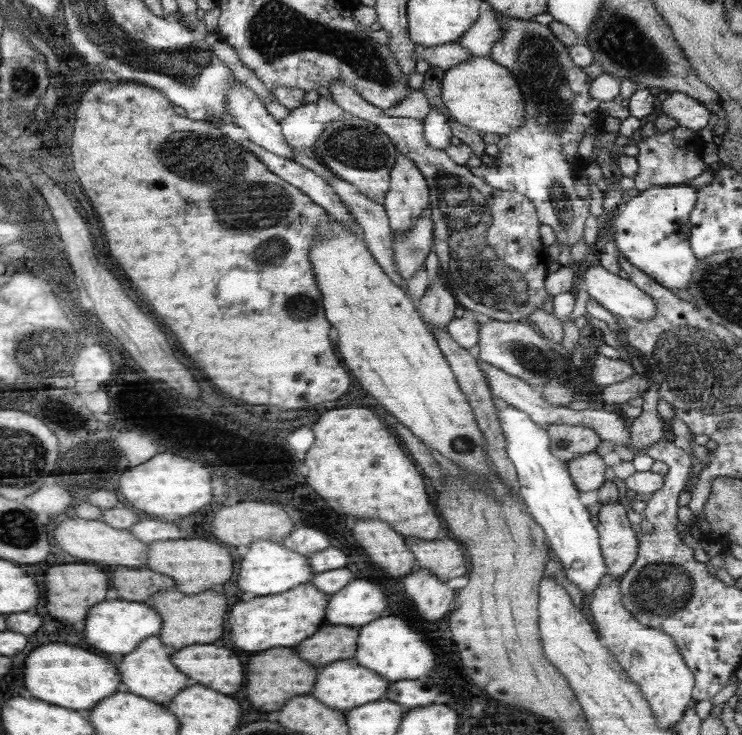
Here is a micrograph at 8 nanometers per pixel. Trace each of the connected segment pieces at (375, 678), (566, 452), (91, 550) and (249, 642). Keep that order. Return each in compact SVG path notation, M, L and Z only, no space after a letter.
M342 660L338 664L330 664L330 666L322 668L322 672L318 672L316 690L311 692L311 694L318 696L318 700L329 705L330 708L343 712L361 707L363 704L386 699L386 695L389 692L388 684L391 681L382 678L377 672L372 672L370 668L362 668L356 660L349 660L350 662Z
M548 425L546 432L550 433L554 456L566 462L574 460L576 456L596 451L601 438L592 428L586 428L585 425Z
M68 518L54 528L54 538L58 540L60 548L80 560L108 566L116 564L118 567L140 568L148 560L149 545L132 534L129 530L118 530L98 520L81 518Z
M310 583L277 595L254 598L250 602L238 602L230 610L230 638L238 644L238 650L262 652L278 646L296 646L310 638L322 624L326 614L328 594L320 592L317 585Z

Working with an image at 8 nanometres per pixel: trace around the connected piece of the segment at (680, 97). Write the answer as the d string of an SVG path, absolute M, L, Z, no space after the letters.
M682 92L669 93L664 102L657 103L657 111L677 120L678 126L699 131L708 124L709 108Z

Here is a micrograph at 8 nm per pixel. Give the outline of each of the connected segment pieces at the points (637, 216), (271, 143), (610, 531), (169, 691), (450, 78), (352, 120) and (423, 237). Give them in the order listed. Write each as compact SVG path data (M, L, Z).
M688 184L653 186L639 192L609 216L612 238L625 257L674 293L687 290L699 262L689 241L690 215L697 206L697 198L697 188Z
M244 83L235 84L226 92L228 119L244 128L250 140L268 152L294 162L294 149L285 139L280 123L268 113L266 101L259 99Z
M619 501L602 504L597 515L608 574L620 579L637 563L639 548L636 532L632 530L631 522L626 518L626 510Z
M158 636L149 638L150 640L141 642L142 646L138 646L138 650L124 656L118 668L122 668L122 680L126 680L128 692L138 692L138 696L150 696L150 700L158 704L168 704L180 690L192 686L192 680L174 666L172 662L172 654L176 652L174 648L166 646Z
M473 56L446 70L442 79L441 96L449 116L476 132L506 135L521 127L526 120L525 96L517 77L513 76L509 68L490 57Z
M347 113L330 123L317 140L315 154L322 158L323 165L336 177L352 183L358 192L383 205L392 187L390 171L395 167L397 147L389 136L376 124Z
M429 208L408 233L392 233L392 238L395 267L406 281L420 268L433 248L434 225L429 218Z

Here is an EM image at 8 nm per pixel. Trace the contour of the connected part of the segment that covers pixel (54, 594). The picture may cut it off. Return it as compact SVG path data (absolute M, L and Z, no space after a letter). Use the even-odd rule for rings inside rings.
M58 564L58 566L48 568L44 588L46 588L48 614L54 616L56 620L64 620L68 624L74 624L74 622L86 620L88 610L94 604L106 600L106 592L108 592L110 584L108 584L106 572L102 572L100 566L92 566L92 564Z

